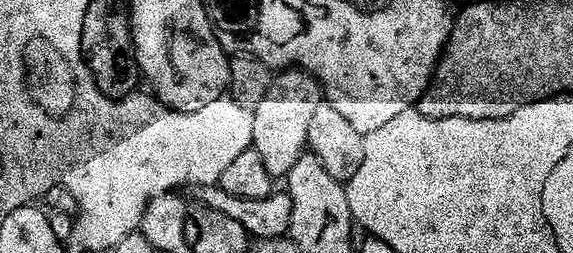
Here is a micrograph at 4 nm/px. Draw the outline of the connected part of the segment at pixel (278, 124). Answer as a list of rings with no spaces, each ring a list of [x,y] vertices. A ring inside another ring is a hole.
[[[289,68],[273,77],[266,100],[262,100],[254,112],[252,141],[252,149],[262,156],[266,172],[270,172],[273,180],[287,179],[294,164],[298,164],[300,157],[308,150],[310,123],[324,101],[319,80],[302,69]]]

